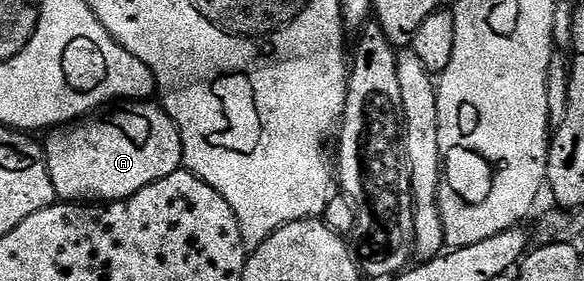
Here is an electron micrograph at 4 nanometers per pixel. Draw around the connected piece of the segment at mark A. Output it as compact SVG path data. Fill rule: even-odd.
M129 102L101 114L90 114L50 131L43 140L45 161L55 182L58 197L65 202L112 202L125 200L139 190L175 174L183 168L183 142L177 129L177 123L171 119L157 102Z

